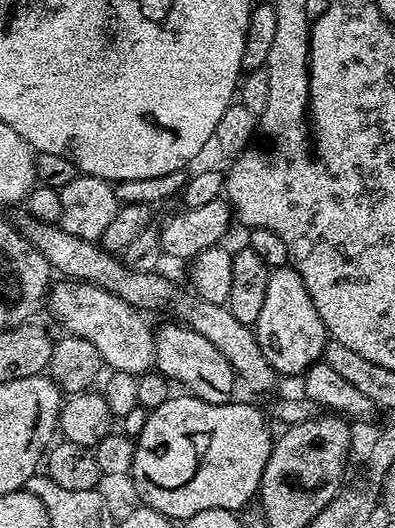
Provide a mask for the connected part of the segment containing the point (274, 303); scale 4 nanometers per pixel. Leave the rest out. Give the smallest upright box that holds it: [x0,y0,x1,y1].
[254,266,330,377]

